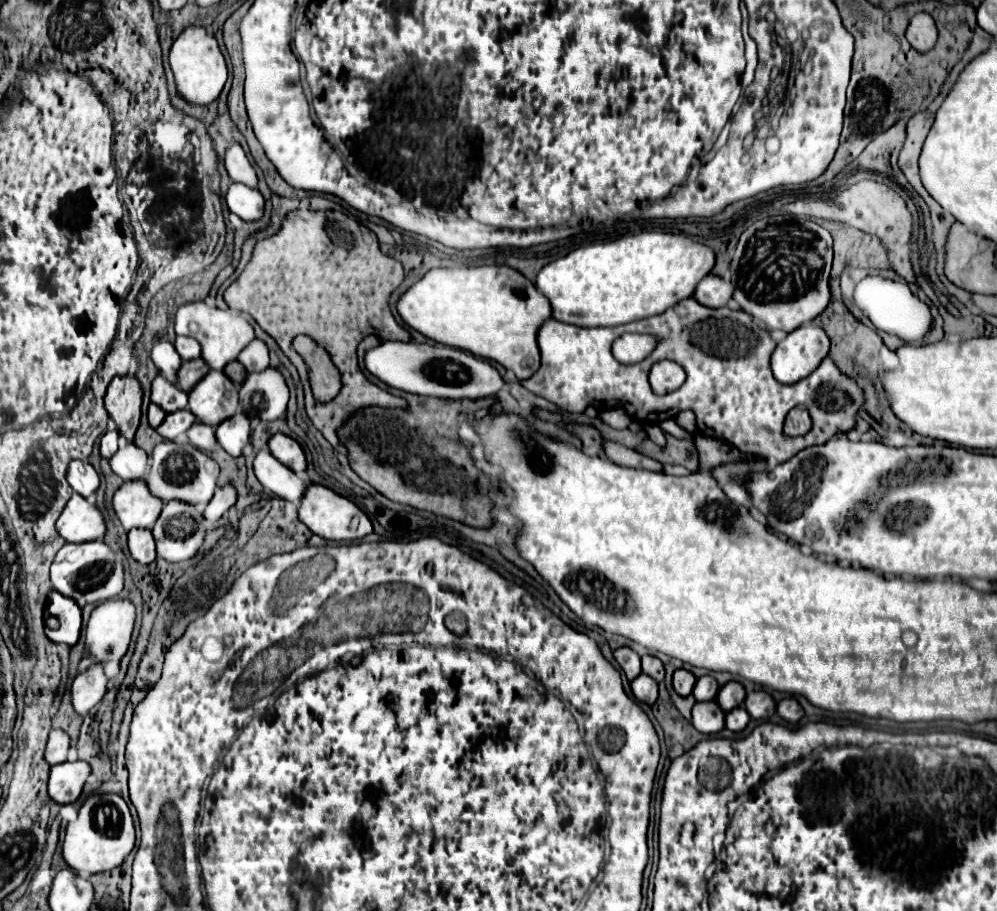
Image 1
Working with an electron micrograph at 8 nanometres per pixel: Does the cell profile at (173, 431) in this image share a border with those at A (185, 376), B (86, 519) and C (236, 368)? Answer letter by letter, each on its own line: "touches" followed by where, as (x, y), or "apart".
A: apart
B: apart
C: apart

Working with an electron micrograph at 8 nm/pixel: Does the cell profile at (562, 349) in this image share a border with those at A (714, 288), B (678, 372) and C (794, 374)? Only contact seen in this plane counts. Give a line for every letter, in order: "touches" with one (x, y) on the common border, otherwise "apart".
A: touches (705, 305)
B: touches (672, 390)
C: touches (784, 382)

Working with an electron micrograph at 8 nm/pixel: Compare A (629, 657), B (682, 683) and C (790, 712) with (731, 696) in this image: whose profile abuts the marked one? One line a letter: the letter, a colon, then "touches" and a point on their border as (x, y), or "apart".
A: apart
B: apart
C: apart

